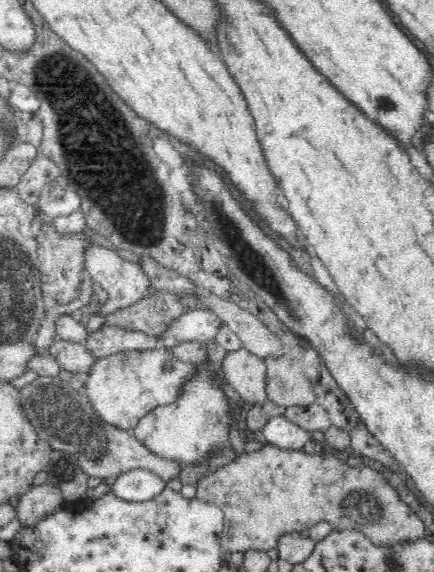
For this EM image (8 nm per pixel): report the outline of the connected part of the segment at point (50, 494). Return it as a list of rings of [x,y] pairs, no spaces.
[[[50,482],[33,486],[23,493],[16,507],[16,517],[22,524],[33,524],[45,513],[62,507],[66,503],[63,500],[61,489]]]

